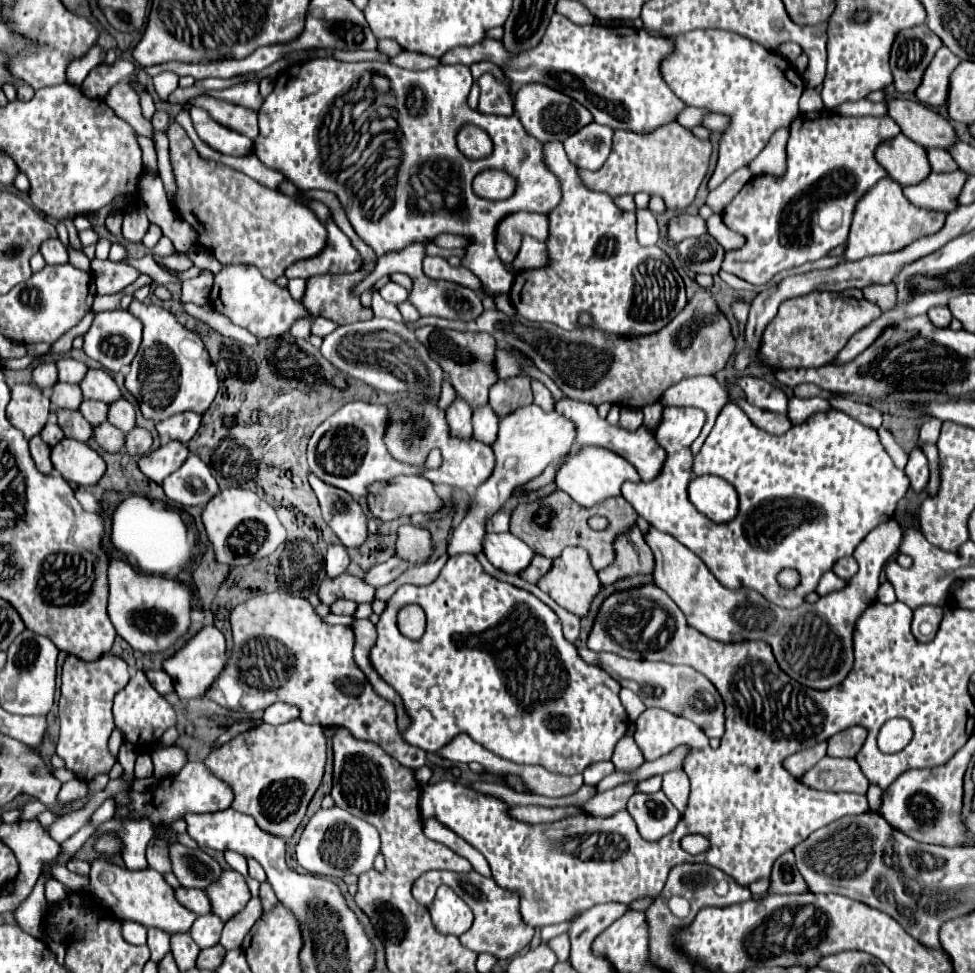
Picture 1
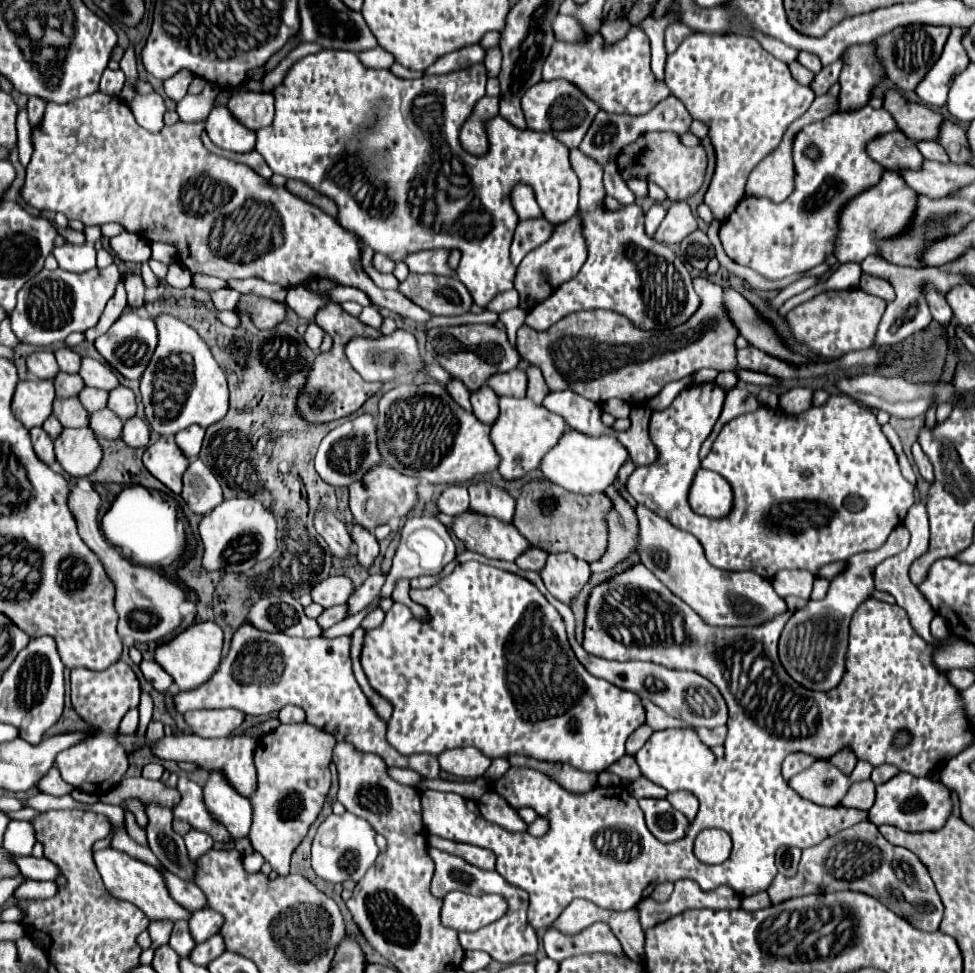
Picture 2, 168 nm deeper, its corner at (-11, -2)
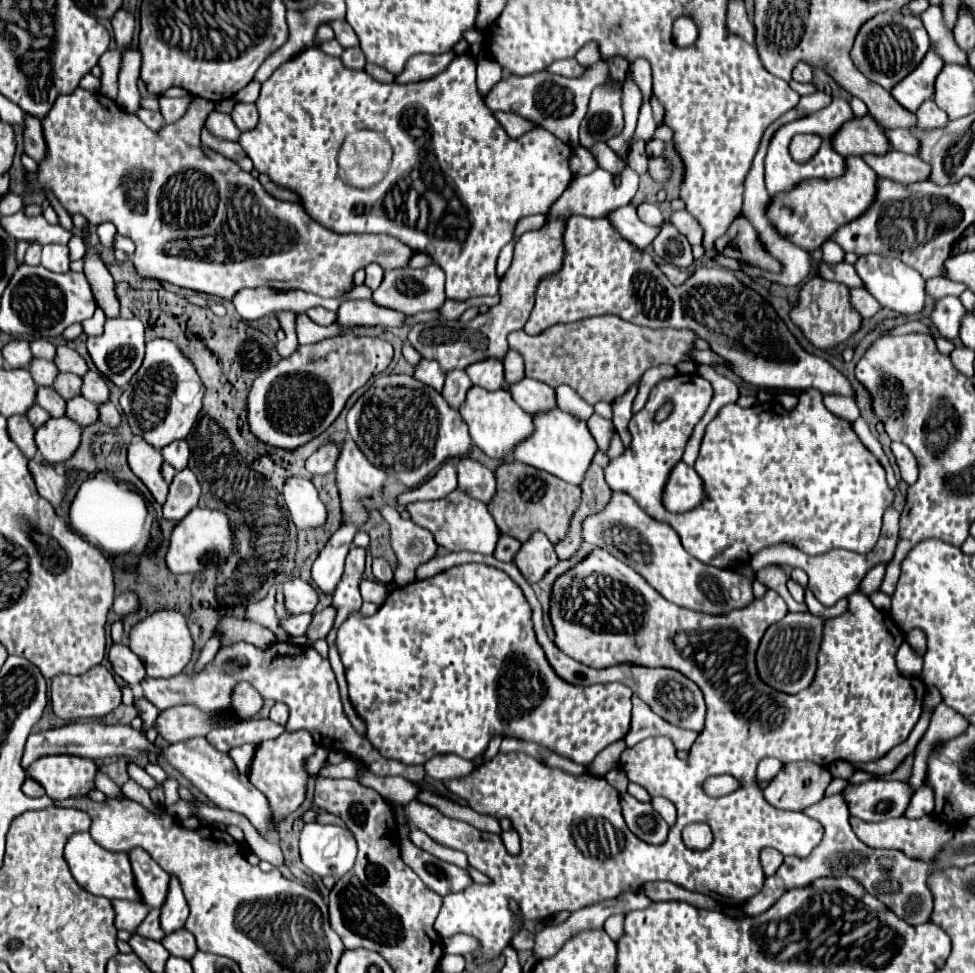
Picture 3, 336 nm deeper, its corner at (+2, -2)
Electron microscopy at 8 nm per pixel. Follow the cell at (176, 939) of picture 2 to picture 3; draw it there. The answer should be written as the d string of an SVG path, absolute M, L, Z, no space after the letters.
M150 909L150 913L146 915L146 919L138 925L138 935L154 939L154 941L162 941L164 939L164 931L160 927L160 909Z

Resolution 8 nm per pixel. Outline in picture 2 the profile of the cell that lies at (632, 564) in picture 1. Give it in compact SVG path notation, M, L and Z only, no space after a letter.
M609 487L605 495L611 497L613 501L613 511L607 517L607 527L609 527L609 545L601 561L591 563L593 573L603 573L625 561L631 553L637 553L637 515L629 507L629 503L617 495L615 487Z

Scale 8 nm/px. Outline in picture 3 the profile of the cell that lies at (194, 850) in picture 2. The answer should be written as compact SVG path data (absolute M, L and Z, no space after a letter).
M172 877L170 885L168 885L166 901L160 909L160 925L162 925L164 933L172 933L176 929L182 929L186 919L188 919L188 905L182 895L180 883Z

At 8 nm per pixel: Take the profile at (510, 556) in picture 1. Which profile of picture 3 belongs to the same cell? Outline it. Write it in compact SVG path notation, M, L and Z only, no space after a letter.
M456 489L448 497L438 499L438 501L412 503L406 507L406 511L410 513L410 519L416 525L428 529L434 535L434 539L438 541L438 545L448 551L474 551L474 553L492 555L496 541L500 537L500 531L488 511L488 507L482 501L470 497L462 489Z

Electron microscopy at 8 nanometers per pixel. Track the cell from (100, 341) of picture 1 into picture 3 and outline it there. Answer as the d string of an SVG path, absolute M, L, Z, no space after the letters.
M136 317L108 319L104 325L104 333L100 337L88 337L86 345L88 345L88 353L94 365L98 367L98 371L106 379L110 379L116 387L124 387L128 385L132 375L140 369L142 359L144 359L144 325Z

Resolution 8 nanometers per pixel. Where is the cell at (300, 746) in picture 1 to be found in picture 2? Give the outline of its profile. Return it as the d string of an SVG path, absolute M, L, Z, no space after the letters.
M307 721L293 725L279 725L277 729L265 733L255 747L255 769L257 787L251 793L253 825L249 839L257 853L271 863L277 875L289 873L289 859L297 845L307 835L309 827L317 819L327 791L331 787L331 759L337 739L311 727Z

